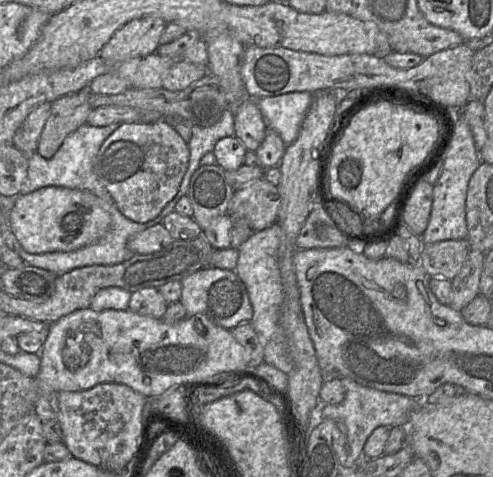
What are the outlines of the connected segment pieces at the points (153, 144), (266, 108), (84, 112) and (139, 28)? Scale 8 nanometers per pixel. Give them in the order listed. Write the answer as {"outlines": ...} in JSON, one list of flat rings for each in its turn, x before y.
{"outlines":[[[166,120,123,122,102,143,93,168,118,210,128,219,144,223,156,218,177,194,189,155,188,143]],[[295,91,255,100,267,126,275,130,288,146,299,135,302,122,313,101,313,94]],[[88,90,61,96,51,103,49,117,38,140,39,155,50,159,70,133,86,124,93,110,88,102,86,91]],[[154,16,133,19,113,33,99,56,108,64,118,64,154,53,166,24]]]}

